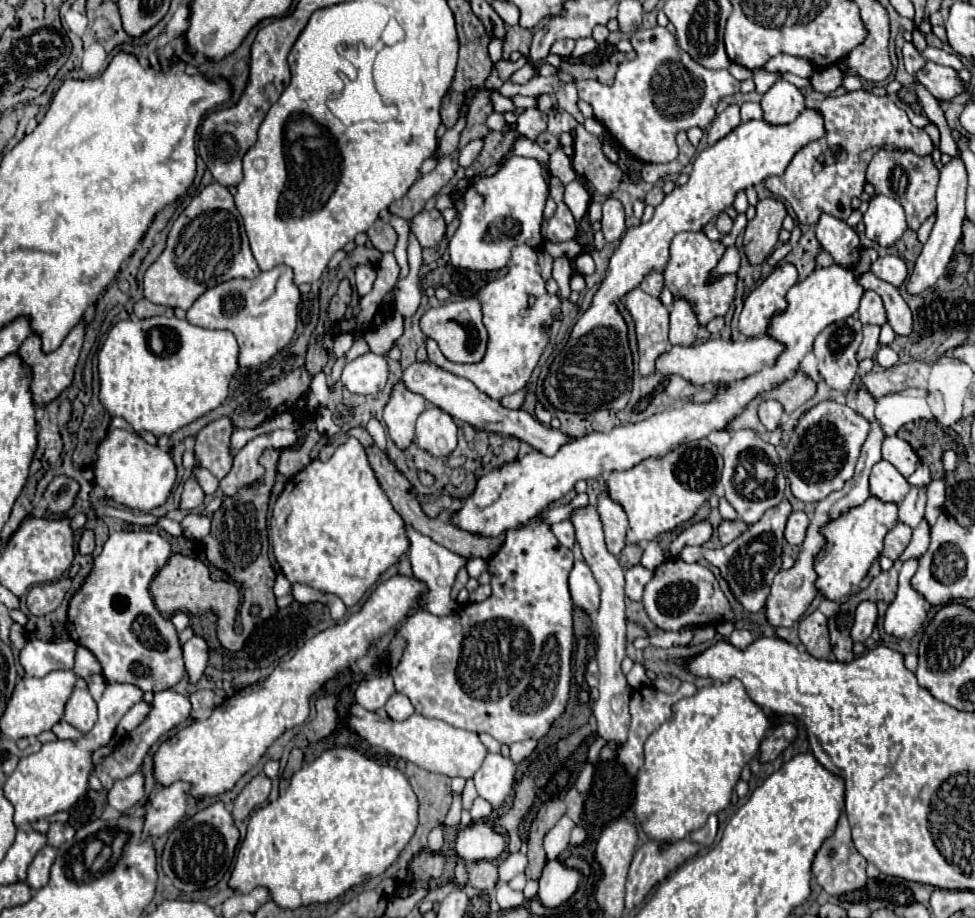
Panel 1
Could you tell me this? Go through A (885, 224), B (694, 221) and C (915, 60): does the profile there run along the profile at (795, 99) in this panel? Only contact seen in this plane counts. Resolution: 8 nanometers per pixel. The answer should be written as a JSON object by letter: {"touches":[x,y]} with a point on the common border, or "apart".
{"A":"apart","B":{"touches":[784,123]},"C":"apart"}

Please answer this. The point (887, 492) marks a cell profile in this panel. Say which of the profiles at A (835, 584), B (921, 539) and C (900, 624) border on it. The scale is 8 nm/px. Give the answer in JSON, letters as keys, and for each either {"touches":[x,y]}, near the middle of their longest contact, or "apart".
{"A":{"touches":[883,499]},"B":"apart","C":"apart"}

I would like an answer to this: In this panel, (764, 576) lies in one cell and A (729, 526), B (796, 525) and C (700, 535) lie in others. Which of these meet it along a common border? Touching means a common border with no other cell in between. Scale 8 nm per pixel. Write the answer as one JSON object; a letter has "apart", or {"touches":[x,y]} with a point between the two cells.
{"A":{"touches":[736,537]},"B":{"touches":[785,525]},"C":{"touches":[689,545]}}

